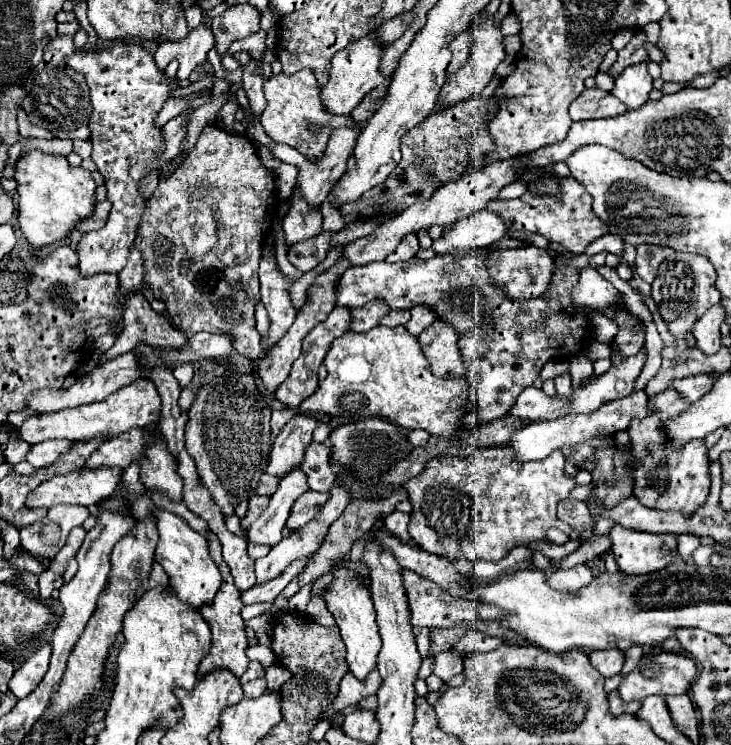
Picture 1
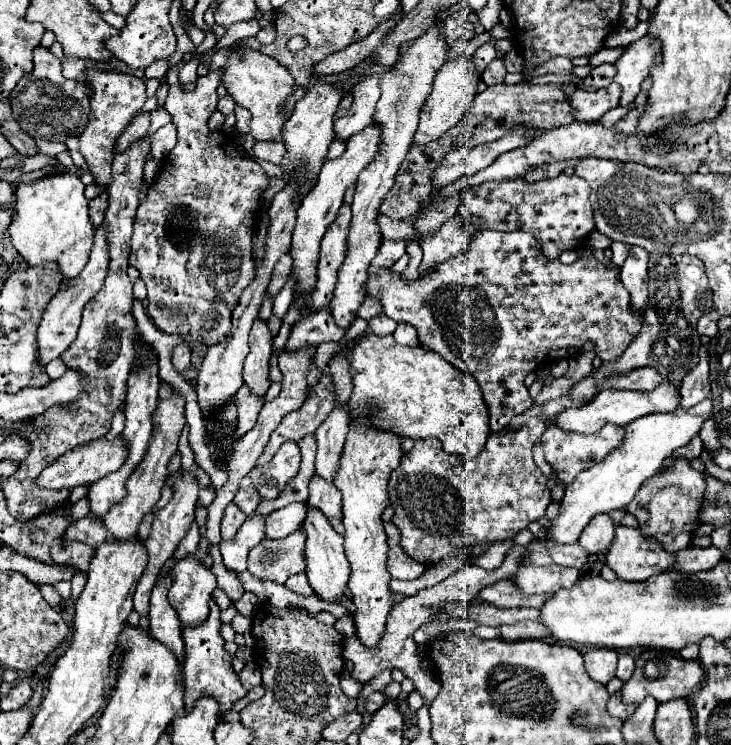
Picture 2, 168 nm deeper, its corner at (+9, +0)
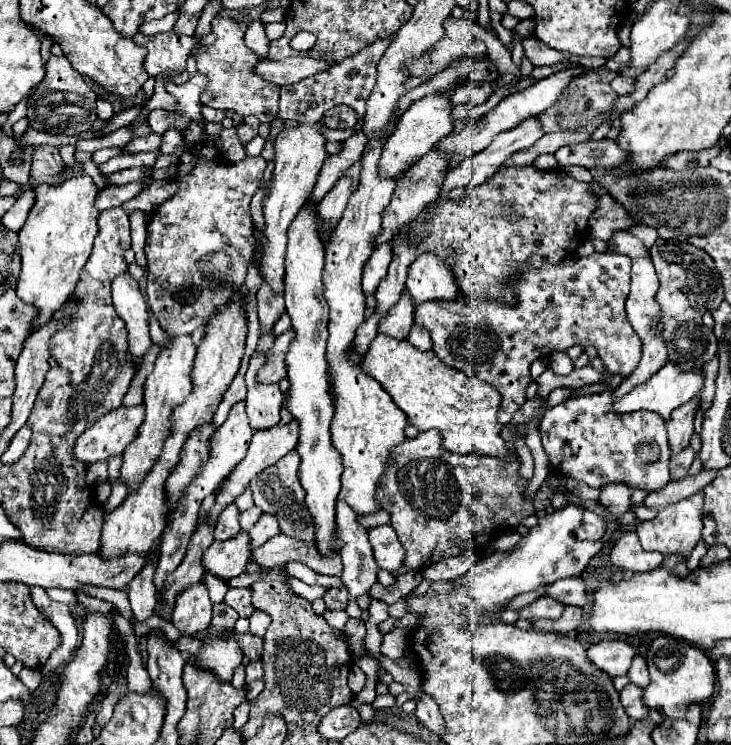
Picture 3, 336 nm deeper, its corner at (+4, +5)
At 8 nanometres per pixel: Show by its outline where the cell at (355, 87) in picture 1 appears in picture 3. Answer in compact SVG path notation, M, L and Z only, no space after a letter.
M323 123L313 125L299 125L293 129L283 129L275 137L275 171L263 201L263 217L265 217L265 229L263 235L267 239L263 253L261 253L261 277L271 285L275 293L283 291L283 259L285 259L285 247L287 247L287 229L305 205L305 199L309 197L313 183L319 177L321 165L327 159L325 151L325 139L319 133Z

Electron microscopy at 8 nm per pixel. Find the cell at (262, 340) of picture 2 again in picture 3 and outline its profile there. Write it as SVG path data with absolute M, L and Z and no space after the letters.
M263 353L253 355L249 361L249 369L245 375L247 381L247 415L249 415L249 425L259 431L259 429L271 429L279 423L279 413L281 413L281 405L283 405L283 393L279 391L279 385L263 385L257 383L255 373L261 369L261 365L265 363Z

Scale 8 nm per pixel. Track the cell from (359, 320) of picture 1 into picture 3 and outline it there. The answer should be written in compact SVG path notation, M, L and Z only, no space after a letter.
M285 331L281 337L275 339L273 347L265 353L265 367L261 367L261 371L257 373L257 381L259 383L277 383L279 379L285 377L285 353L289 343L293 341L293 331Z

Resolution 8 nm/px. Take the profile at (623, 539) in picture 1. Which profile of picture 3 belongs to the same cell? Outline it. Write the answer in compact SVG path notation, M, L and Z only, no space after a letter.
M633 531L623 533L611 549L611 563L623 571L641 573L661 567L663 555L655 551L645 551Z

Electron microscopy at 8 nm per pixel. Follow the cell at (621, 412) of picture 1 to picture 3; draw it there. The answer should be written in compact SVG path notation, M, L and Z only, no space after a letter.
M667 363L661 371L657 371L649 381L645 381L643 385L637 385L631 393L627 393L625 397L619 397L613 403L613 409L617 413L631 413L631 411L639 411L639 409L649 409L659 413L663 419L669 419L671 411L677 409L679 405L691 401L703 387L703 371L681 371L675 363Z

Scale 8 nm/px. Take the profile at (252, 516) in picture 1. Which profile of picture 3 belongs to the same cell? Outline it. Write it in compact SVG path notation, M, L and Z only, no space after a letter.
M229 505L229 507L219 515L219 521L217 521L217 525L215 525L213 539L215 539L215 541L225 541L225 539L235 537L235 535L241 531L237 517L239 517L237 507L235 507L235 505Z

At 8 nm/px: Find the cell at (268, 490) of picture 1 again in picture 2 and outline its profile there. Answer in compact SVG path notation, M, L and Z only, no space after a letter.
M246 476L234 496L234 504L238 504L246 514L254 514L254 510L258 508L258 504L262 502L260 494L256 492L256 488L252 486L252 480Z

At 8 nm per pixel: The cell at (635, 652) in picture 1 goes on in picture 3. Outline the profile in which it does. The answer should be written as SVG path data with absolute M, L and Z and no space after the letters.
M637 655L637 657L633 659L633 663L631 663L631 669L629 669L627 677L629 677L629 681L637 683L639 687L647 687L647 685L649 685L649 671L647 671L647 663L645 663L645 659L643 659L641 655Z

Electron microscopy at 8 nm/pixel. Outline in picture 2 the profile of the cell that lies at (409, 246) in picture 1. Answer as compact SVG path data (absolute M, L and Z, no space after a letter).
M382 240L376 258L372 260L372 268L382 268L382 266L392 266L402 254L406 252L406 242L402 240Z

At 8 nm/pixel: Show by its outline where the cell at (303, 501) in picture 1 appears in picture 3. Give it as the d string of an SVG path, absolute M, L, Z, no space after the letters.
M263 513L261 519L249 529L249 539L251 539L251 549L261 547L267 539L271 539L273 535L279 533L279 525L277 519L269 513Z

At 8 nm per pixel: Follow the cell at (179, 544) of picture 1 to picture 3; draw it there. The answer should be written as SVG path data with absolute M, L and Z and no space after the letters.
M203 583L187 587L175 603L173 625L187 637L195 637L197 631L203 631L211 623L211 599Z

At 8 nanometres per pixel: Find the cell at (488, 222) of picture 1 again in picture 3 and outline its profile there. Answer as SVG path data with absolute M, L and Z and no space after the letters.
M431 253L419 255L409 265L405 291L409 293L413 307L425 301L453 301L457 297L457 285L453 283L449 265L435 259Z

